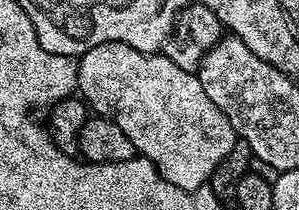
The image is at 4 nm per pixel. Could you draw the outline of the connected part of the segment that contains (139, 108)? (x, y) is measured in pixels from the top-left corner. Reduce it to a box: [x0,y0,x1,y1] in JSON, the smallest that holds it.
[76,41,238,189]

